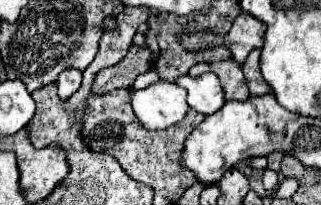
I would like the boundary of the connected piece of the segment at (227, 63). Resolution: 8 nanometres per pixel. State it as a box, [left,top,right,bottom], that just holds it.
[190,60,250,100]

